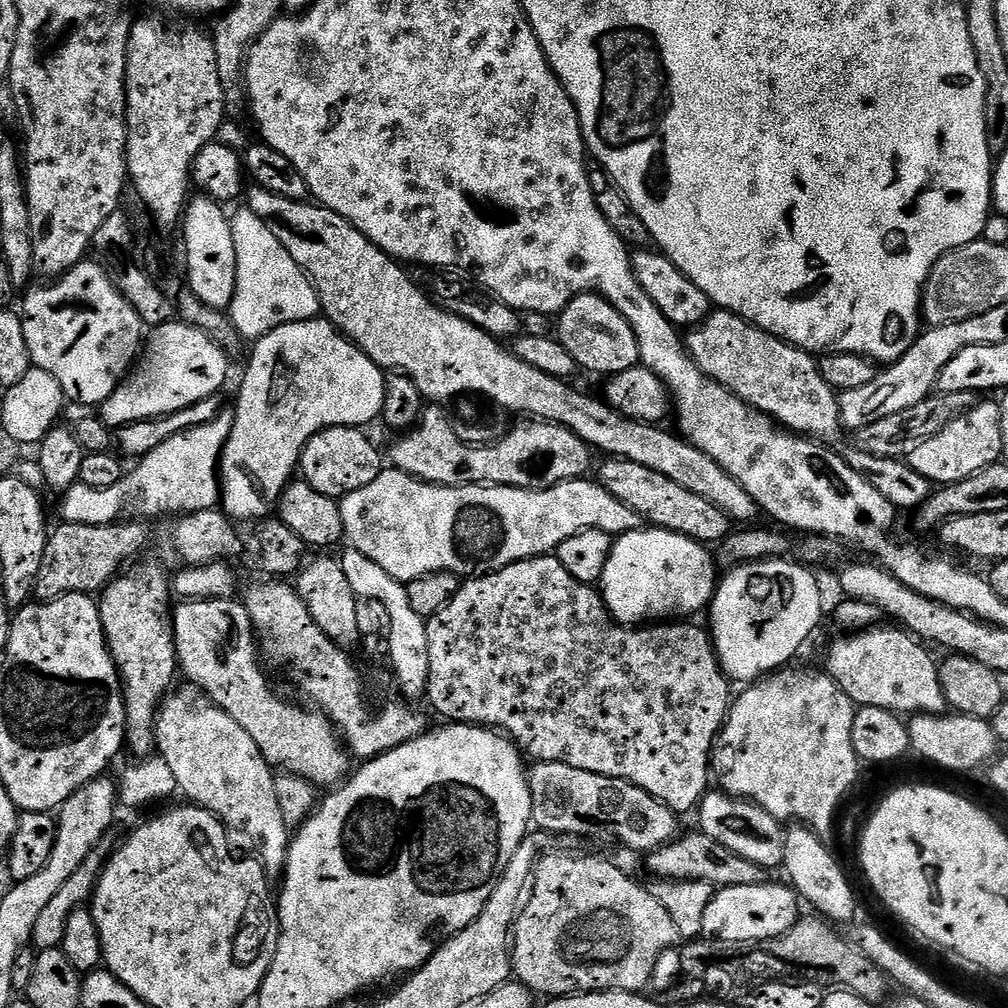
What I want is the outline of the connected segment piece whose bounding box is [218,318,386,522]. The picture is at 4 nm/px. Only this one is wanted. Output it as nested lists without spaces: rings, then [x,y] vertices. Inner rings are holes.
[[[317,318],[315,320],[299,320],[293,324],[283,324],[278,326],[273,332],[268,332],[255,341],[252,357],[248,360],[248,369],[244,372],[244,381],[240,384],[240,397],[236,400],[234,415],[232,418],[232,429],[230,438],[224,443],[224,449],[220,455],[218,465],[218,479],[220,482],[220,495],[222,497],[222,508],[227,515],[231,516],[237,522],[254,522],[263,520],[273,511],[274,501],[277,501],[281,492],[290,484],[297,475],[300,455],[306,442],[314,434],[318,434],[324,428],[360,428],[368,424],[371,420],[379,421],[381,419],[380,411],[384,401],[384,381],[386,379],[385,369],[380,368],[369,356],[353,344],[347,336],[344,336],[329,322],[326,318]]]

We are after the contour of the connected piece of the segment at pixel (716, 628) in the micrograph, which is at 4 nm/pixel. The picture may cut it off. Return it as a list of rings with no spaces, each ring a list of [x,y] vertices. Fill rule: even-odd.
[[[644,526],[639,530],[623,533],[613,543],[612,553],[606,562],[604,577],[599,587],[604,597],[604,607],[617,624],[644,626],[649,622],[668,622],[673,618],[692,618],[712,600],[712,628],[710,635],[716,648],[716,656],[725,676],[733,681],[755,682],[787,665],[788,660],[808,639],[820,624],[824,612],[824,596],[820,584],[811,567],[787,559],[757,560],[755,564],[737,564],[724,576],[724,581],[716,588],[716,568],[712,556],[705,545],[691,540],[689,536],[679,536],[664,528]]]

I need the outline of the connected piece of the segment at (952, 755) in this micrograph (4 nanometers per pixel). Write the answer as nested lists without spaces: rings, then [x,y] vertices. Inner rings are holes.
[[[916,714],[907,721],[907,725],[911,751],[940,768],[949,768],[952,772],[972,772],[975,768],[983,769],[997,755],[998,739],[988,720],[959,714]]]

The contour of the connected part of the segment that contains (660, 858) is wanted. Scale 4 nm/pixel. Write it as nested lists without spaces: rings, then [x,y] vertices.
[[[693,830],[677,835],[666,846],[647,853],[648,872],[656,880],[697,880],[711,884],[713,889],[719,890],[730,886],[754,886],[769,883],[769,873],[762,866],[754,862],[746,862],[734,850],[726,850],[722,842],[714,842],[706,833]]]

